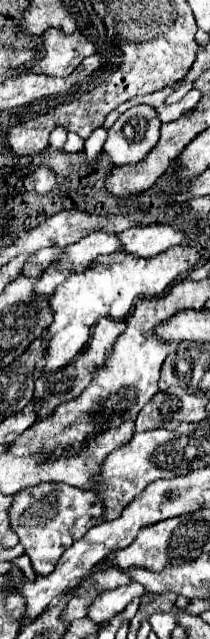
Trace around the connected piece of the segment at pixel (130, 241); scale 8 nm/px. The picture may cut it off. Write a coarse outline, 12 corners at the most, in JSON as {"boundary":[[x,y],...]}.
{"boundary":[[166,223],[118,235],[126,253],[154,257],[186,239]]}

